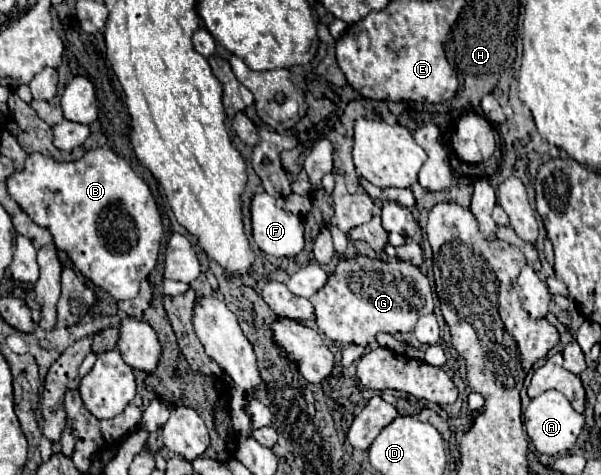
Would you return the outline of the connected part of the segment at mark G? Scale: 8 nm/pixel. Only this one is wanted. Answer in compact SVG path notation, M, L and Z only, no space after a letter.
M368 256L340 260L326 286L320 288L310 302L314 306L316 328L322 334L342 344L360 346L374 342L376 332L412 332L418 316L430 314L434 306L432 286L414 264L402 260L382 262Z

